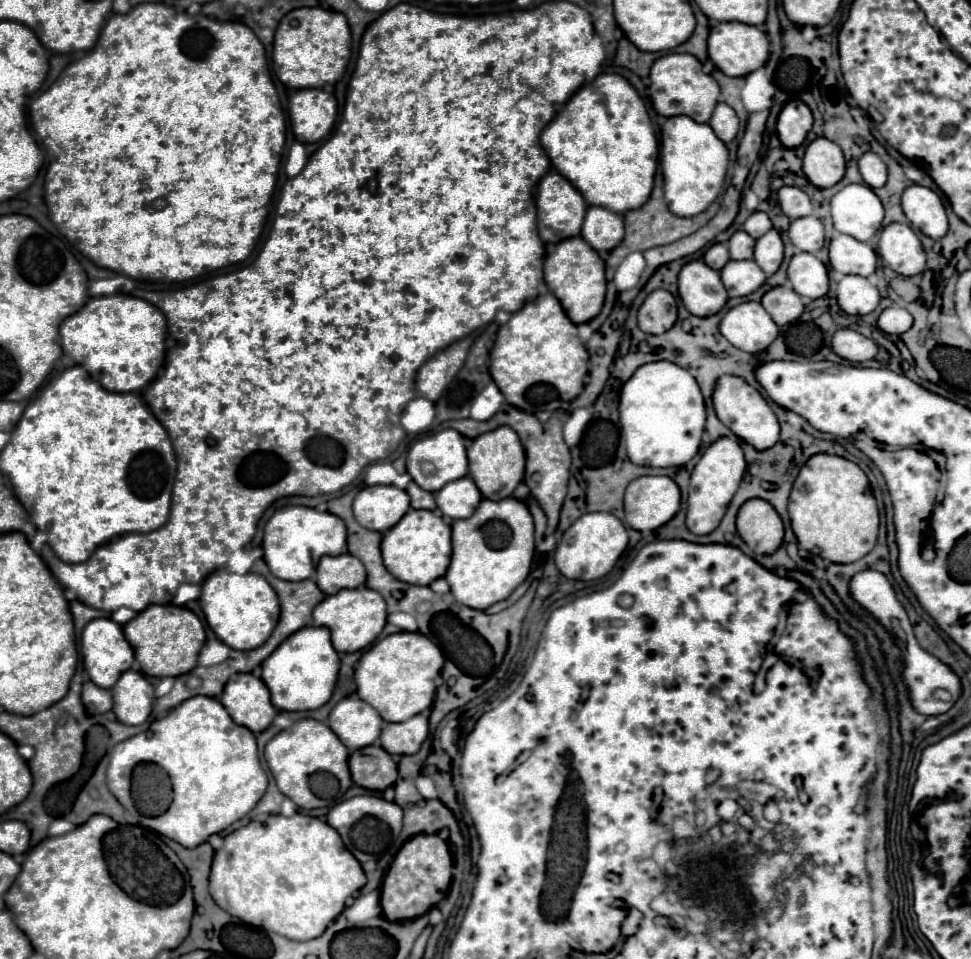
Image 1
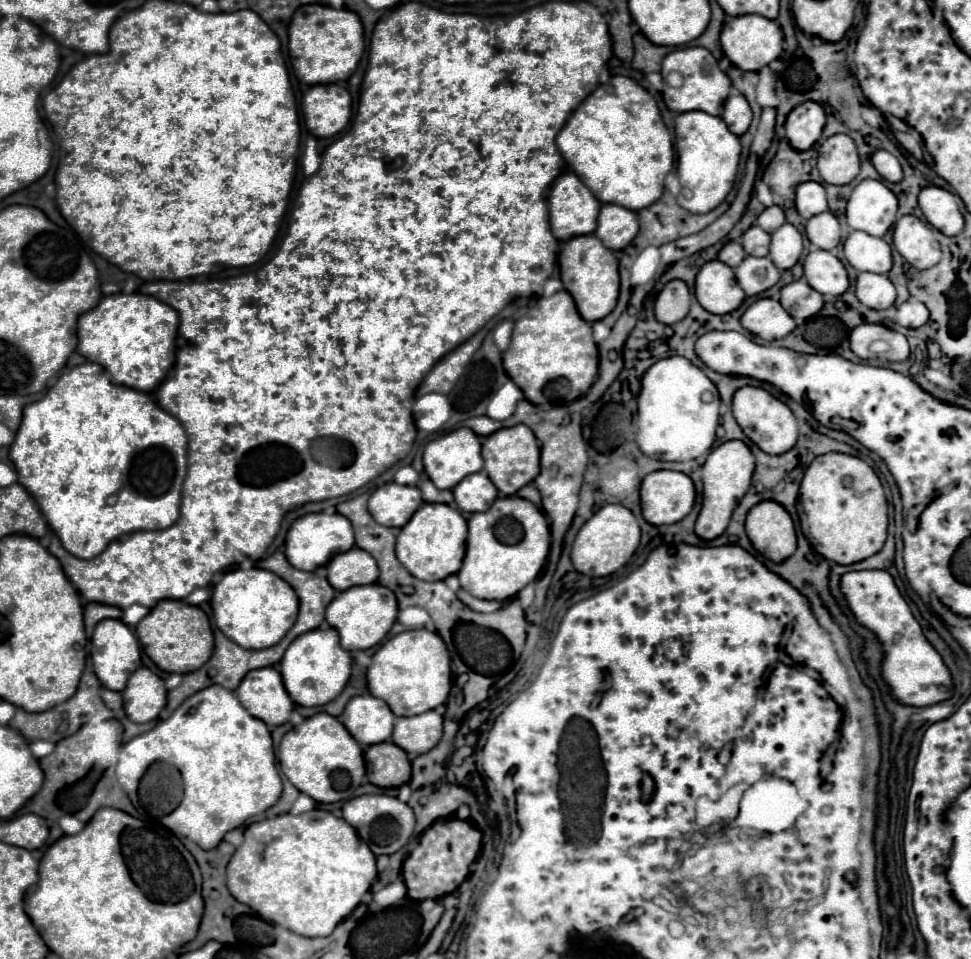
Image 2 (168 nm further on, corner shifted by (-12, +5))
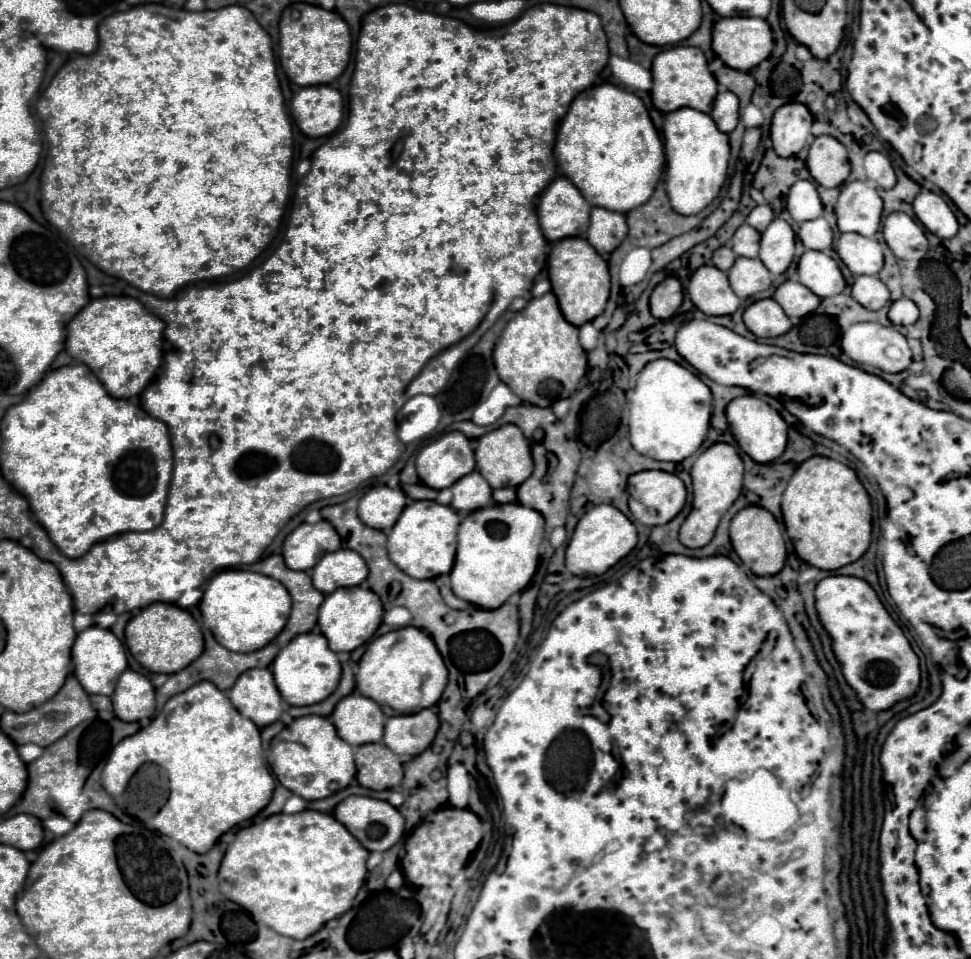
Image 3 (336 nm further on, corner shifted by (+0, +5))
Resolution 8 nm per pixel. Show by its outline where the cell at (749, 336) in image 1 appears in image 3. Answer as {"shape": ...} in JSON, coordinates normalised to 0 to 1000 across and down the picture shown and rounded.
{"shape":[[[784,312],[771,318],[765,326],[765,335],[780,351],[800,351],[815,343],[813,331],[796,312]]]}

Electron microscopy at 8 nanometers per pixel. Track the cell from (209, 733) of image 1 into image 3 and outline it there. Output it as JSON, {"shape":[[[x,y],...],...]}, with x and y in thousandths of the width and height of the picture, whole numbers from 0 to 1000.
{"shape":[[[207,710],[195,716],[193,721],[178,725],[170,733],[168,741],[151,758],[147,758],[135,769],[129,769],[116,779],[110,798],[104,806],[104,816],[108,825],[120,835],[131,823],[139,804],[147,796],[162,796],[164,800],[168,800],[172,804],[172,814],[174,814],[174,833],[170,842],[164,846],[164,850],[156,854],[156,862],[184,877],[186,881],[191,881],[201,889],[213,889],[232,867],[265,850],[277,837],[283,823],[283,814],[271,791],[265,756],[248,748],[248,743],[240,739],[234,725],[226,721],[217,710]]]}

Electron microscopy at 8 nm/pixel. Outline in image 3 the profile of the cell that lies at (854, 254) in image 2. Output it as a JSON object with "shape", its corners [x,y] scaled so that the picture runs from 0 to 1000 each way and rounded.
{"shape":[[[868,243],[864,247],[862,266],[878,287],[903,287],[909,278],[907,253],[883,243]]]}

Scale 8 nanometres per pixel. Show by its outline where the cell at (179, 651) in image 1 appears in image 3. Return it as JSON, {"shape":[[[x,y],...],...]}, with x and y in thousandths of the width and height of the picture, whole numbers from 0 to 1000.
{"shape":[[[160,628],[145,635],[129,654],[129,670],[135,683],[158,702],[182,702],[209,681],[209,662],[203,648],[178,629]]]}

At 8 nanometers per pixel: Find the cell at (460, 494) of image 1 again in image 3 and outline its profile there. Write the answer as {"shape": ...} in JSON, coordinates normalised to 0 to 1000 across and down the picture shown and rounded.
{"shape":[[[491,491],[475,497],[462,510],[467,514],[464,529],[469,533],[487,533],[487,531],[495,531],[504,527],[506,512],[508,512],[504,504]]]}

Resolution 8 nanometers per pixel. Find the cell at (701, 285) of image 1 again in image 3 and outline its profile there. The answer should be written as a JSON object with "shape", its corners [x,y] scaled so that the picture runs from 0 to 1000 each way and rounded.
{"shape":[[[720,278],[710,291],[710,310],[726,328],[753,328],[763,318],[763,312],[751,299],[749,287],[734,278]]]}

